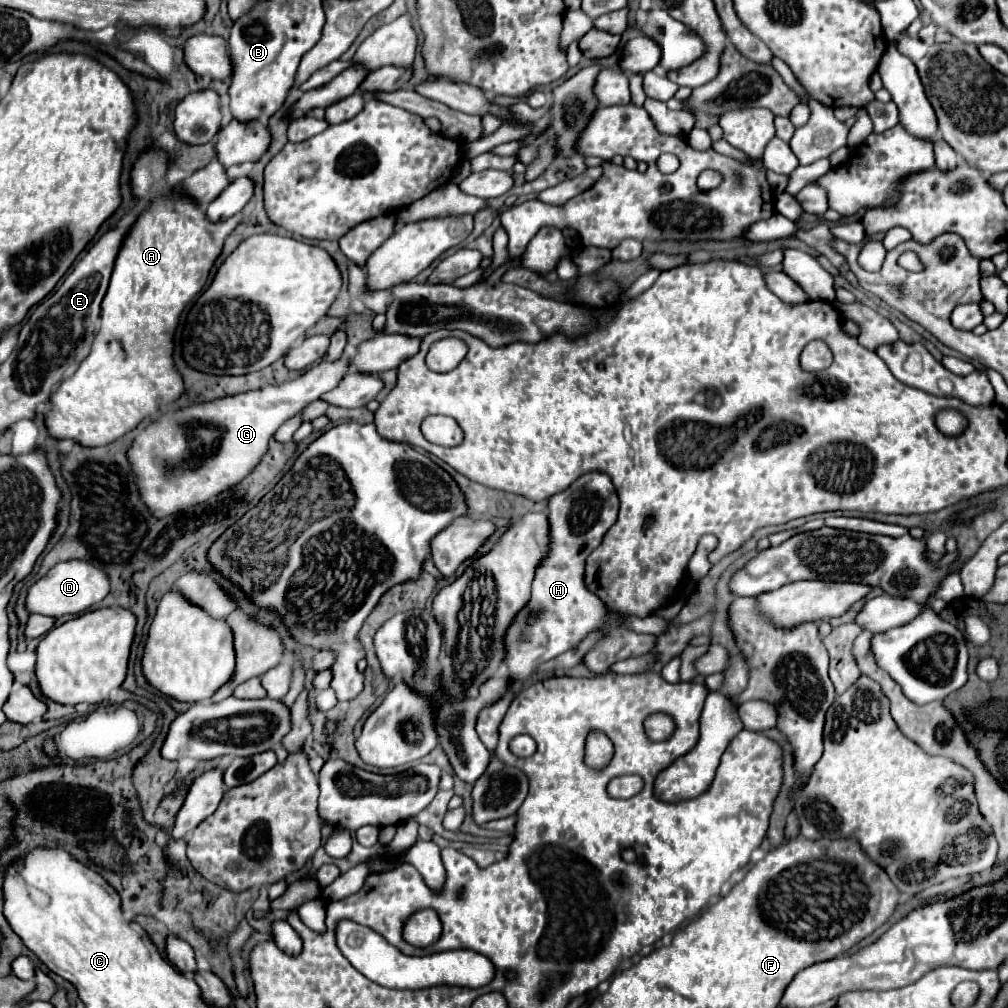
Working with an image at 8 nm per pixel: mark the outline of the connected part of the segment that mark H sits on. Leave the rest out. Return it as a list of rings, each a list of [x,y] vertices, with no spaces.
[[[587,472],[567,490],[549,498],[551,550],[537,568],[531,602],[517,614],[505,636],[505,666],[513,682],[525,680],[543,662],[575,648],[587,634],[599,632],[613,616],[613,610],[585,588],[585,558],[601,544],[603,534],[617,520],[619,498],[611,478],[605,472]]]

